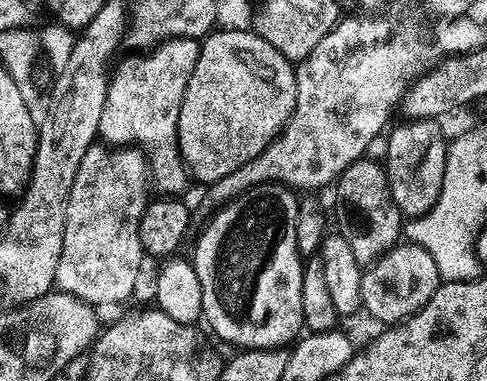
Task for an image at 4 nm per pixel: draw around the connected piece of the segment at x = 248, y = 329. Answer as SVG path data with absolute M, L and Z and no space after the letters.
M269 183L256 185L248 189L240 197L235 197L227 205L221 205L215 210L216 214L208 221L208 226L200 233L196 246L192 249L190 260L194 271L198 275L198 283L202 286L202 317L217 334L219 340L230 343L237 350L246 349L282 349L291 346L301 336L304 329L304 316L302 315L302 279L304 278L305 262L298 251L298 239L296 238L296 216L300 210L300 201L297 194L287 185Z

